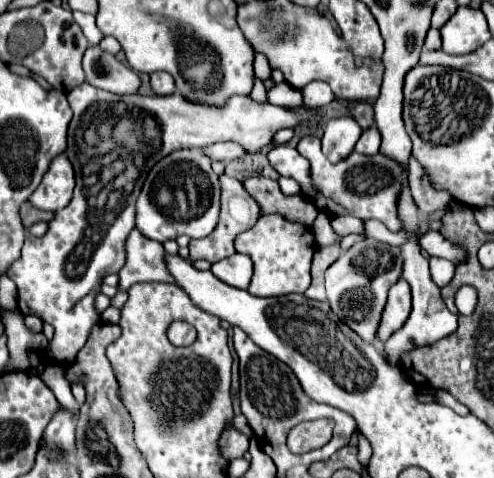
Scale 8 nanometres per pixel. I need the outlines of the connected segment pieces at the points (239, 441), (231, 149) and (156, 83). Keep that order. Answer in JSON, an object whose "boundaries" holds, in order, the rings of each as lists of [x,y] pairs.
{"boundaries":[[[[228,425],[224,435],[220,437],[220,451],[226,455],[226,459],[242,457],[248,449],[250,449],[250,439],[240,435],[232,425]]],[[[214,143],[214,145],[204,147],[202,153],[208,159],[212,159],[212,161],[224,161],[224,163],[228,163],[228,161],[244,155],[244,149],[240,145],[236,145],[236,143]]],[[[156,71],[150,75],[150,85],[154,89],[156,95],[172,95],[176,91],[174,87],[174,79],[170,73],[164,73],[164,71]]]]}

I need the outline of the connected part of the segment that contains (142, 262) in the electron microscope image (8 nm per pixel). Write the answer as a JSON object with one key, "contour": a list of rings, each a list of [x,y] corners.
{"contour":[[[132,229],[126,241],[126,265],[120,269],[118,289],[126,291],[130,285],[140,281],[164,281],[174,283],[164,267],[164,247],[158,241],[144,237]]]}

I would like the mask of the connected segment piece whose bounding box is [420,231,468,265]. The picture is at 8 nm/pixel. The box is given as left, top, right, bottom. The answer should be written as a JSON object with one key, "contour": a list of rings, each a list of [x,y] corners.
{"contour":[[[428,231],[426,235],[420,237],[420,245],[424,251],[428,251],[430,257],[442,257],[452,261],[454,265],[466,263],[468,259],[468,251],[464,251],[464,247],[460,243],[448,241],[446,237],[442,237],[438,231]]]}

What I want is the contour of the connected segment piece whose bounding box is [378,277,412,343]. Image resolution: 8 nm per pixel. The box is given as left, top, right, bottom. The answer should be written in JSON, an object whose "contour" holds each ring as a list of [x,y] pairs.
{"contour":[[[400,277],[398,283],[388,291],[388,303],[384,307],[384,315],[380,321],[378,341],[384,343],[394,331],[398,331],[412,311],[412,295],[408,283]]]}

